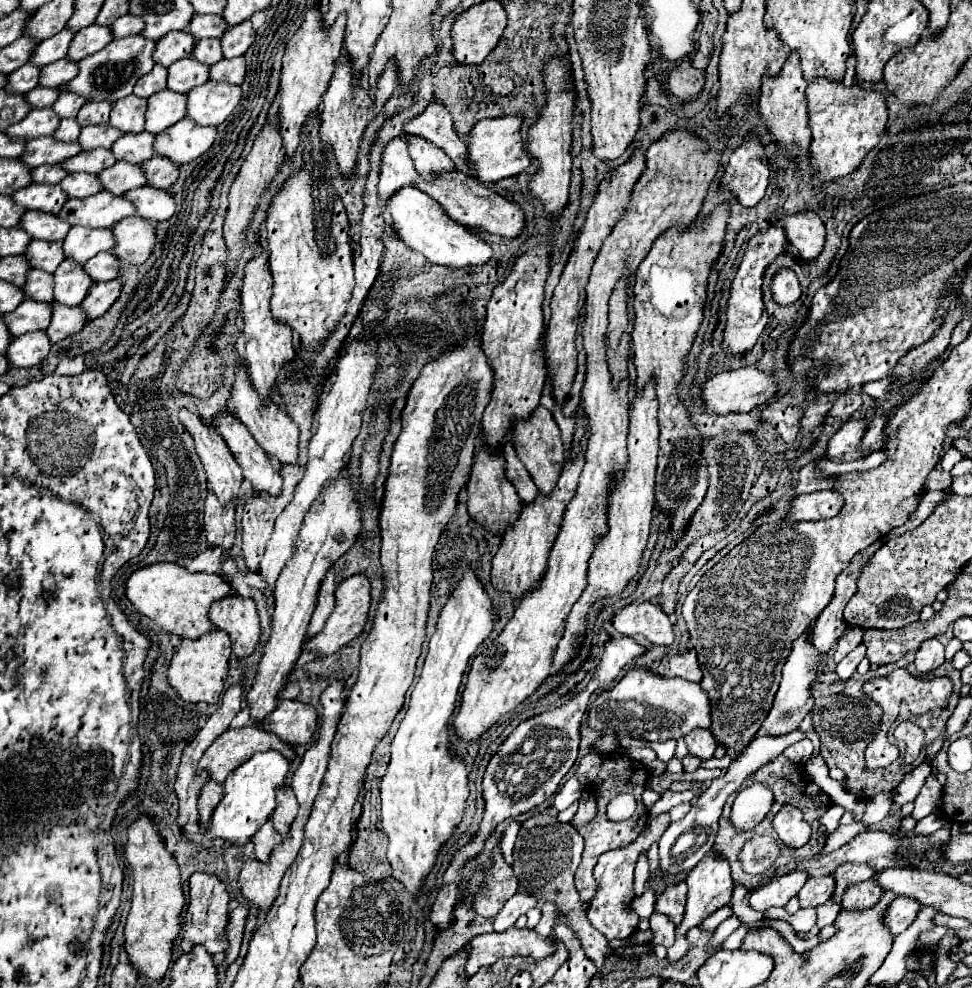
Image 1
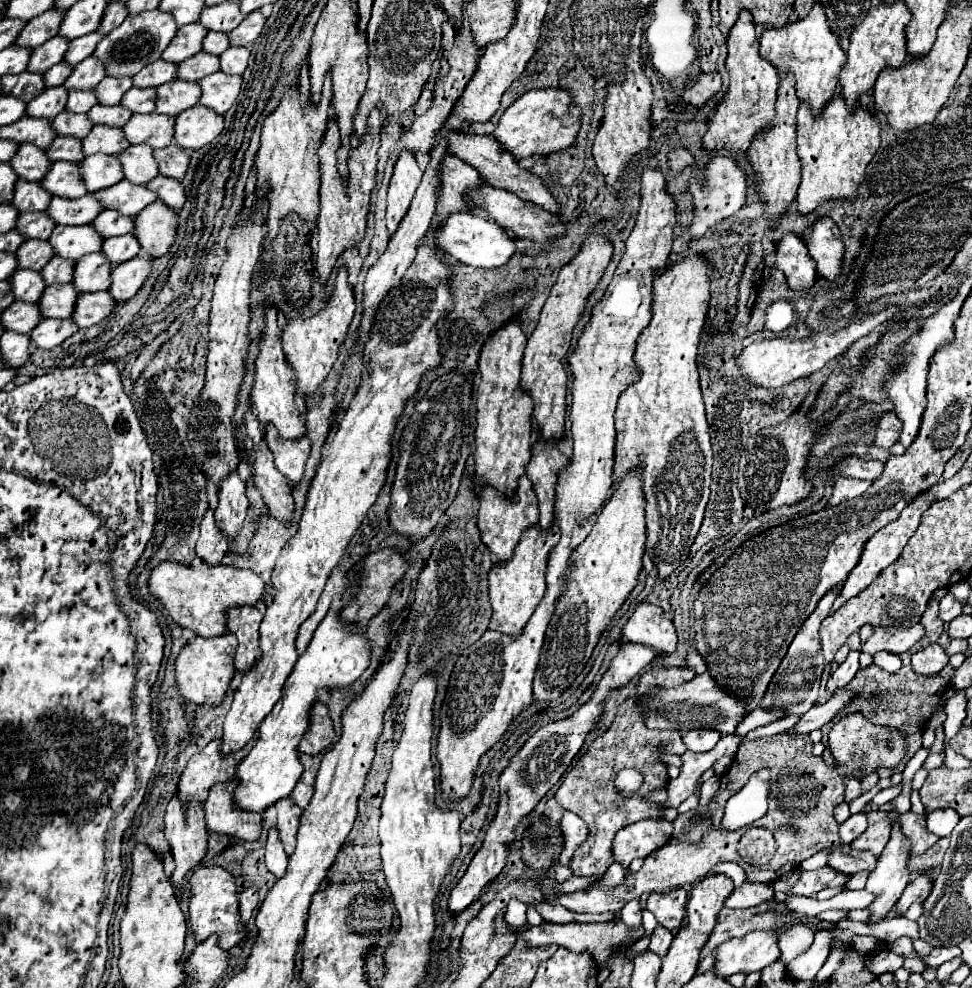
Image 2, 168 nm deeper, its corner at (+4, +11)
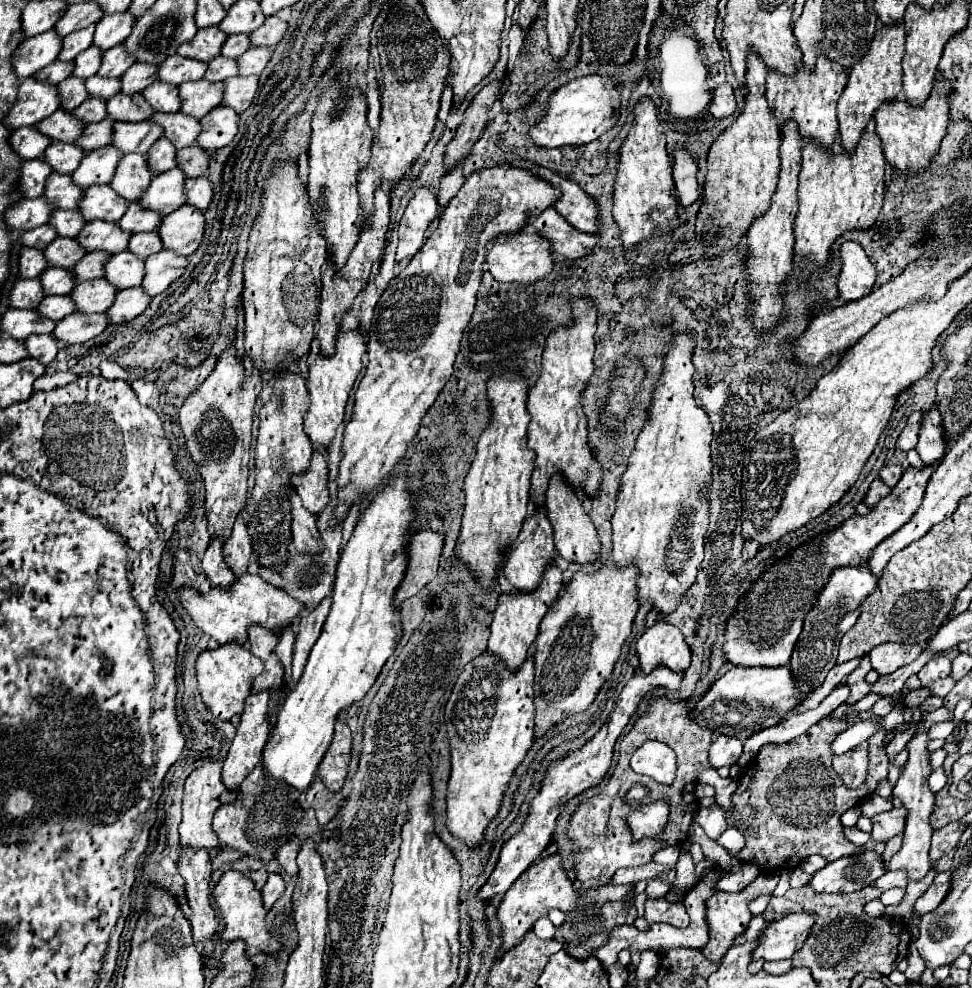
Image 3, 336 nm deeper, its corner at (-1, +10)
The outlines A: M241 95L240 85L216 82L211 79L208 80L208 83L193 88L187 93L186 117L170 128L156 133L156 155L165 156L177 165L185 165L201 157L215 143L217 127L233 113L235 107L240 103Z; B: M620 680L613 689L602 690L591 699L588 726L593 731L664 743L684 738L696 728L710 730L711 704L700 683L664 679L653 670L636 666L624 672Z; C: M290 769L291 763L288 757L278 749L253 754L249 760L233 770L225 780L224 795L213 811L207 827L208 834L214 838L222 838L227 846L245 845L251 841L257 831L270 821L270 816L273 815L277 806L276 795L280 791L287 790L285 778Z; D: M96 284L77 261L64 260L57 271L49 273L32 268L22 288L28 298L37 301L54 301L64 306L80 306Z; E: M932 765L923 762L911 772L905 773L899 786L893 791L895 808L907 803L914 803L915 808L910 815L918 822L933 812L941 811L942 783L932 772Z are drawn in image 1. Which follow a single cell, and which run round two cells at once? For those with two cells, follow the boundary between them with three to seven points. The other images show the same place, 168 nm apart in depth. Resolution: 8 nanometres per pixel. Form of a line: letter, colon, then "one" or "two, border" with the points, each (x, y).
A: two, border (186, 117), (191, 117), (201, 125), (214, 125), (216, 127)
B: one
C: one
D: two, border (52, 272), (53, 286), (54, 300)
E: two, border (932, 772), (924, 780), (913, 801)

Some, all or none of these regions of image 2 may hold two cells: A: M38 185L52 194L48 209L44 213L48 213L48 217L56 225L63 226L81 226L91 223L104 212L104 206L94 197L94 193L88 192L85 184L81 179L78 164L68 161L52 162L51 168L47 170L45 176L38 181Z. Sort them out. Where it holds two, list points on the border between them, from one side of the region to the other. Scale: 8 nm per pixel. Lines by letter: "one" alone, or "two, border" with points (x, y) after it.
A: two, border (88, 192), (74, 199), (56, 195), (52, 196)

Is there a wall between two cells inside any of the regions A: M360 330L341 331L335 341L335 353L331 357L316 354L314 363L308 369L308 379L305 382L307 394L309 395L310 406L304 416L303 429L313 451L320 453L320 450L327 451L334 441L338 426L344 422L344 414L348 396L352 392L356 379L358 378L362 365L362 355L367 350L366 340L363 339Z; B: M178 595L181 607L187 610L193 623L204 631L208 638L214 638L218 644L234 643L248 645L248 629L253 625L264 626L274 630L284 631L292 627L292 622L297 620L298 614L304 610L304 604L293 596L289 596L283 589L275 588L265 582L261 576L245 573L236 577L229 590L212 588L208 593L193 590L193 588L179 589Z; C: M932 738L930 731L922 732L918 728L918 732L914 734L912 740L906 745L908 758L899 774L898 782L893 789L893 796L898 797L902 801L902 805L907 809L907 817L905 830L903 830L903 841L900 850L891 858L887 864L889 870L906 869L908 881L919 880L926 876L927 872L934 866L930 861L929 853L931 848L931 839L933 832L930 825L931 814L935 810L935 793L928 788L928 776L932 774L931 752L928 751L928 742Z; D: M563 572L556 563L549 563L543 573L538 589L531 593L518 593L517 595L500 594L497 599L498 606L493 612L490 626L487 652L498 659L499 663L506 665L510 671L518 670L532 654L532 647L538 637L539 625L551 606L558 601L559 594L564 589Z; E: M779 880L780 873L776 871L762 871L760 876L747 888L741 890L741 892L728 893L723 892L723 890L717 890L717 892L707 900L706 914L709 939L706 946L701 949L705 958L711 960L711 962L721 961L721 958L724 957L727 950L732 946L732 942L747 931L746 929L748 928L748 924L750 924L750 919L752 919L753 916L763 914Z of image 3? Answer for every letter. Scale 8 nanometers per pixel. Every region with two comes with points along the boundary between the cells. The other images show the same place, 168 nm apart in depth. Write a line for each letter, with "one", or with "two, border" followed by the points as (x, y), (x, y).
A: one
B: one
C: one
D: one
E: two, border (770, 895), (767, 893), (759, 895), (748, 905), (748, 909), (753, 915)

